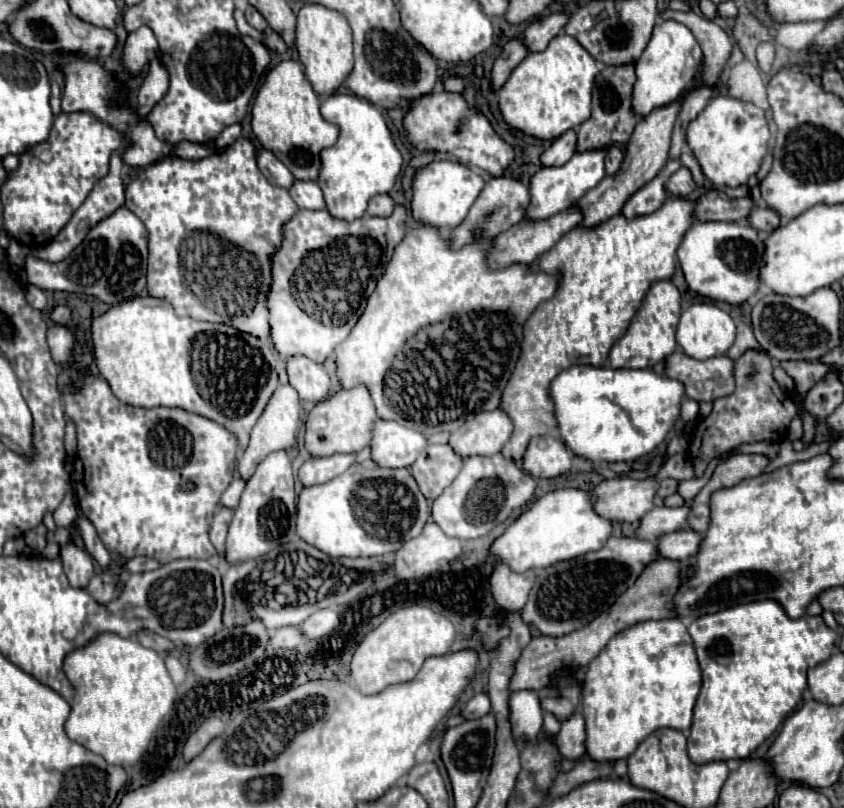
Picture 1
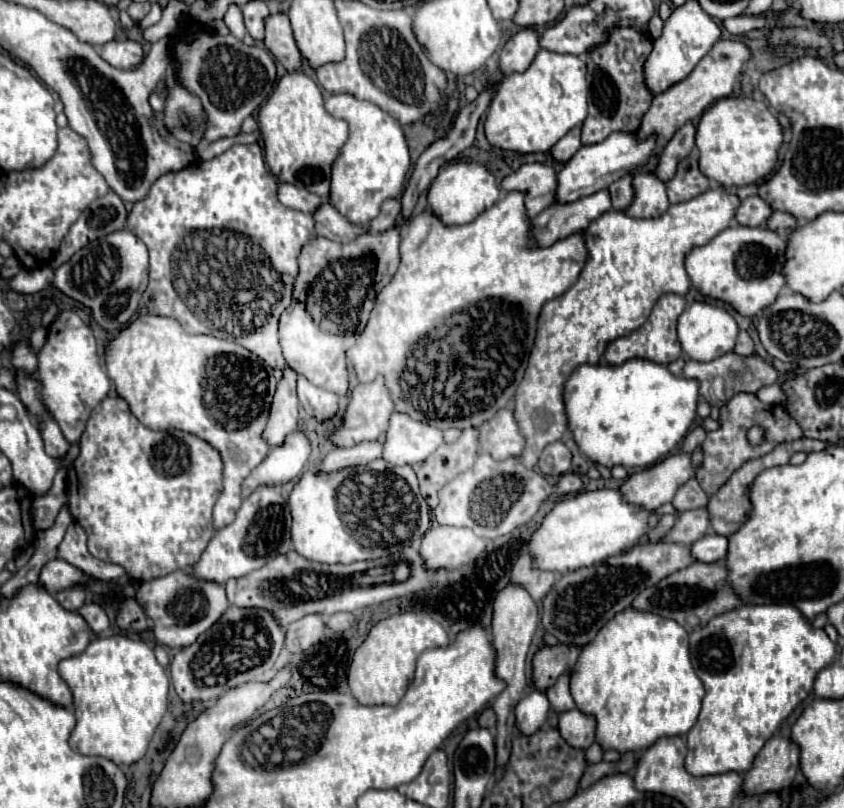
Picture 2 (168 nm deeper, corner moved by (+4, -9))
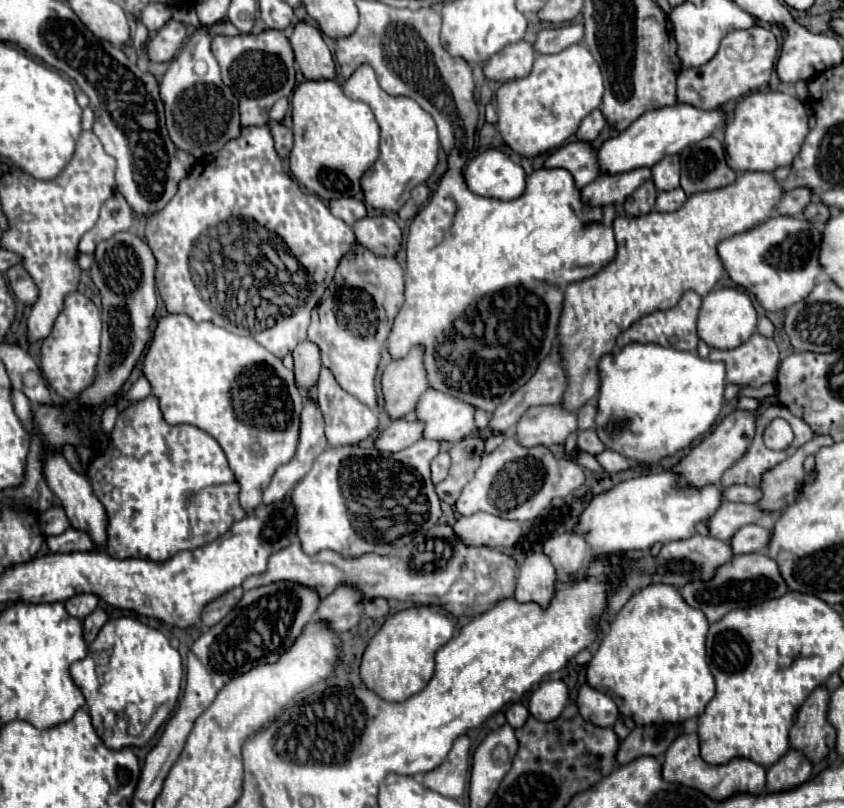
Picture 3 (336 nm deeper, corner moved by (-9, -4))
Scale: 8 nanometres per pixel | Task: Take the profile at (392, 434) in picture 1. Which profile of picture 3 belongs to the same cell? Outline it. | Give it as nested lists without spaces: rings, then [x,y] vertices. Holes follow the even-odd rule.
[[[431,387],[417,403],[417,417],[425,423],[423,435],[427,439],[455,443],[475,429],[475,409],[471,405]]]

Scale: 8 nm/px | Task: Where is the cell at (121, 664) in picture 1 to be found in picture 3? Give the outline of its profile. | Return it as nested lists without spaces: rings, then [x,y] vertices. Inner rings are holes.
[[[119,617],[119,619],[109,619],[103,625],[95,641],[87,647],[85,659],[75,661],[69,673],[87,701],[93,727],[97,735],[103,739],[103,743],[111,749],[141,747],[153,739],[153,735],[169,719],[177,703],[183,661],[179,651],[171,647],[169,639],[159,629],[153,629],[133,617]]]

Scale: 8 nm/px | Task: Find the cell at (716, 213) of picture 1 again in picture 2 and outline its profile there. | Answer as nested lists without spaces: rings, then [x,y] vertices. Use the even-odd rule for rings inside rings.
[[[748,196],[740,202],[734,220],[742,226],[764,226],[772,208],[760,196]]]

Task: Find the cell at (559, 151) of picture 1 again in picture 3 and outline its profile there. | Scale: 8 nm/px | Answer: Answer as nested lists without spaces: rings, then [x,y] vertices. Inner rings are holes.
[[[595,109],[595,111],[591,111],[583,121],[581,121],[581,125],[579,125],[579,131],[577,131],[577,139],[581,139],[581,141],[595,141],[597,137],[599,137],[599,133],[601,133],[601,129],[605,127],[605,117],[603,117],[603,113],[599,111],[599,109]]]

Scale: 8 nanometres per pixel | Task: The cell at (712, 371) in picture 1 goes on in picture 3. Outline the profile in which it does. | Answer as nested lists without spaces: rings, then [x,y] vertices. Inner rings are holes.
[[[753,333],[749,341],[737,349],[711,349],[709,359],[723,361],[727,365],[729,383],[761,387],[769,381],[775,381],[779,367],[779,349],[771,337]]]

